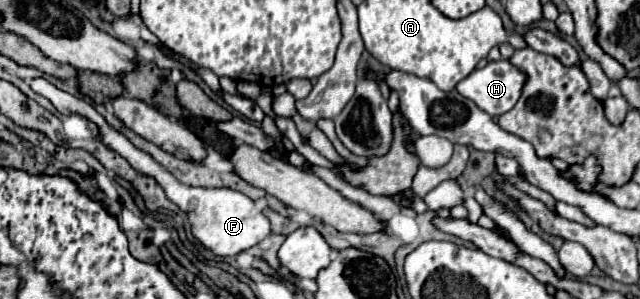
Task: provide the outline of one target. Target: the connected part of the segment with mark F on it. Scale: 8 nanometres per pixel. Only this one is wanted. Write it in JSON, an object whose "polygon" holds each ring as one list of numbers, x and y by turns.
{"polygon":[[33,79,31,87,35,93,47,97,59,113,63,115,81,115,85,119,89,119,91,123,97,125,99,129,99,139,105,143,105,147,113,149,115,153,119,153,123,159,129,161,129,165,137,171,143,173,147,177,153,177,155,181,159,181,159,185,163,187,165,195,169,201,173,201,183,213,187,213,187,219,191,223,191,233,195,239,199,239,211,253,215,253,217,257,229,257,229,255,237,255,241,251,247,251,249,247,257,245,261,239,265,239,267,235,271,235,271,225,269,219,255,207,253,199,249,199,247,195,227,189,227,187,219,187,219,189,207,189,207,187,191,187,191,185,183,185,181,181,177,181,171,173,167,173,167,169,163,169,149,153,143,153,141,149,137,149,123,133,115,131,89,103,57,89,55,85,51,85,45,79]]}

